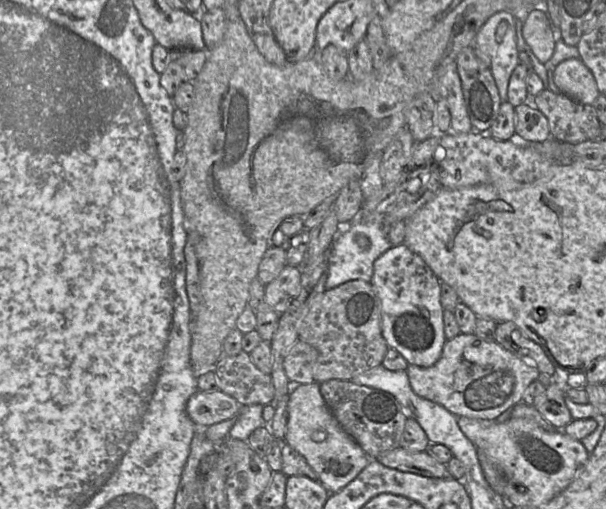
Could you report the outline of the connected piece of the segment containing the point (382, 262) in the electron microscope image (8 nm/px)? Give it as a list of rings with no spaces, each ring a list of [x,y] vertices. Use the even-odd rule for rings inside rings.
[[[400,244],[374,261],[370,283],[380,302],[381,332],[387,346],[396,349],[408,364],[424,368],[434,365],[447,340],[439,278],[418,254]]]

